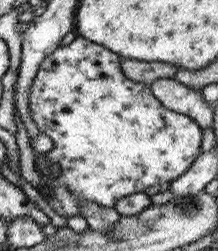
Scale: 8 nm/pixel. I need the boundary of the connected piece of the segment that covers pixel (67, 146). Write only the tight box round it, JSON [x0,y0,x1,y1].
[27,35,201,217]

